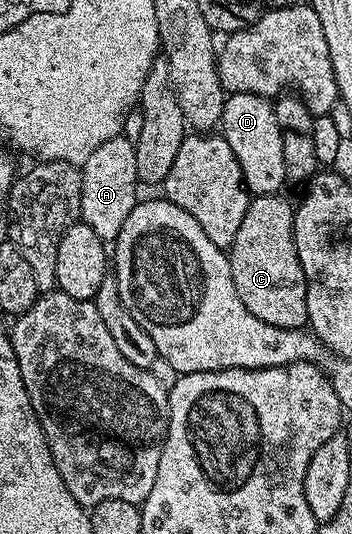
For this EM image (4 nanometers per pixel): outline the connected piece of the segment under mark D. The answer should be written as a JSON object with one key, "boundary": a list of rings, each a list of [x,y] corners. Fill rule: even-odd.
{"boundary":[[[230,93],[222,103],[220,135],[232,147],[236,163],[240,163],[242,181],[251,194],[263,197],[277,193],[287,184],[284,171],[284,142],[276,124],[273,104],[267,98],[251,93]]]}

